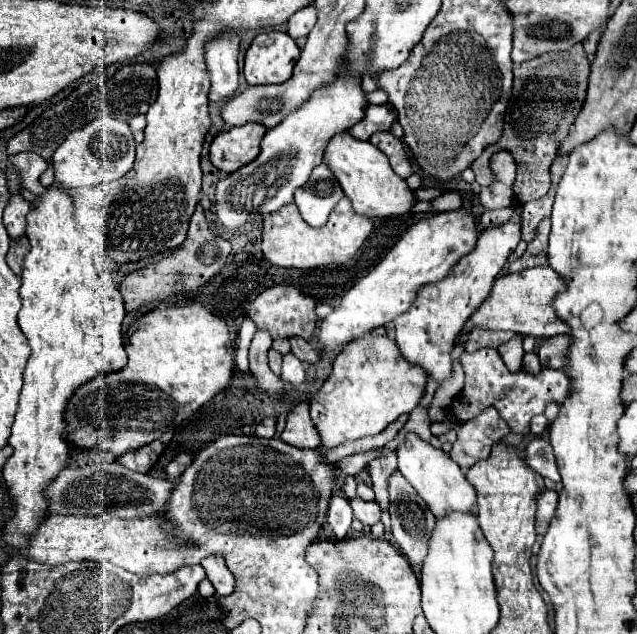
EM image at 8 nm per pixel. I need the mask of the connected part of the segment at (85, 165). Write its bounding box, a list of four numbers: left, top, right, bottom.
[51,115,135,189]

